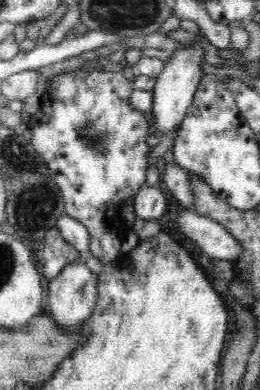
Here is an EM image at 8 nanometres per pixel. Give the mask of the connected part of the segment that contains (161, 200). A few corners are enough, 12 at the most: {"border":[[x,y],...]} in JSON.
{"border":[[158,184],[136,194],[136,219],[157,220],[172,209]]}

